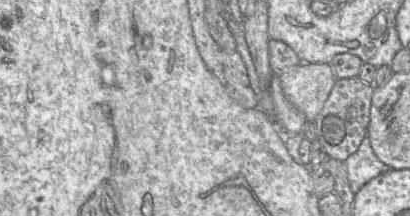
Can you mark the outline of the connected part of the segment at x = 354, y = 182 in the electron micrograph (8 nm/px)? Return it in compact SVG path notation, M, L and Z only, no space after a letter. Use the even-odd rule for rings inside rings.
M366 135L358 150L344 161L350 188L356 194L367 182L391 168L374 153L370 139Z

